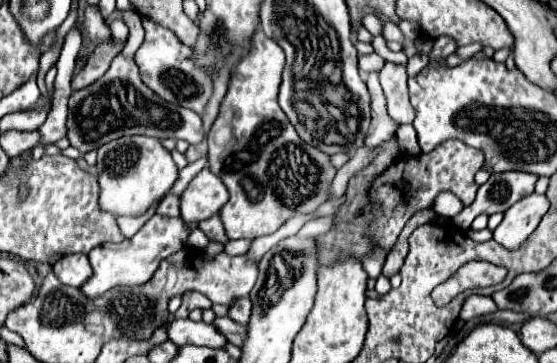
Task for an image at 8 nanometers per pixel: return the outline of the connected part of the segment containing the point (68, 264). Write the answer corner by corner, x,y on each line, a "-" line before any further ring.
70,253
62,259
58,259
58,263
54,265
54,273
58,275
58,279
64,285
70,287
80,287
84,285
84,281
90,279
90,261
84,253

